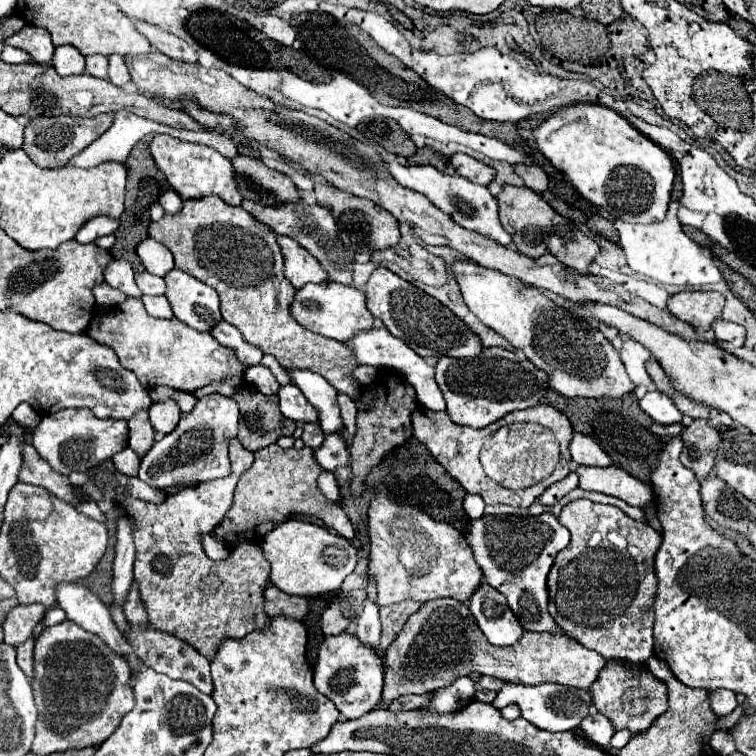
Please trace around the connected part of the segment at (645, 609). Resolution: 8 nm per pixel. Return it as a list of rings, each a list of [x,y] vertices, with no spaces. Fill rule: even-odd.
[[[575,500],[567,504],[559,514],[559,522],[571,532],[571,542],[557,554],[547,578],[549,614],[567,636],[599,652],[607,660],[647,662],[653,654],[653,618],[649,618],[649,612],[653,610],[653,598],[657,592],[653,560],[663,540],[661,534],[657,534],[647,522],[633,520],[615,506],[595,504],[591,500]],[[635,622],[641,622],[641,626],[635,628]]]

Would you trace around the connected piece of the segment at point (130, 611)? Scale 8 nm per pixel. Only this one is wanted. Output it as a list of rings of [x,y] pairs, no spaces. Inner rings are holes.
[[[133,584],[131,586],[131,592],[127,596],[127,602],[123,606],[123,612],[125,612],[125,618],[131,622],[131,624],[139,624],[139,626],[145,626],[147,624],[147,612],[145,608],[141,606],[141,598],[137,594],[137,586]]]

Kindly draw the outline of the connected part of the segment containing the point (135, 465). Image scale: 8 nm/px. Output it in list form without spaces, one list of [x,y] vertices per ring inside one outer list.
[[[125,448],[113,456],[113,462],[119,472],[134,477],[138,474],[141,458],[131,448]]]

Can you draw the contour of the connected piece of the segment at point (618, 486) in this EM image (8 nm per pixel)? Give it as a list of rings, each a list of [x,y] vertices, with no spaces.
[[[579,466],[575,472],[579,474],[579,488],[583,490],[595,490],[595,492],[603,492],[609,496],[617,496],[623,502],[637,506],[637,508],[645,508],[655,500],[651,486],[633,478],[623,468]]]

